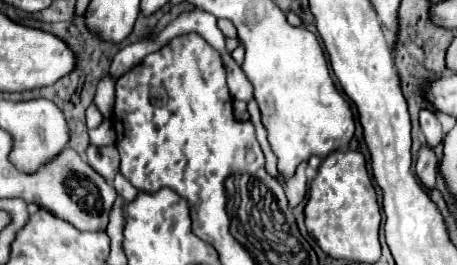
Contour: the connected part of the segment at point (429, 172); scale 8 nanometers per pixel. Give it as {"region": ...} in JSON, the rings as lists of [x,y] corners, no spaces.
{"region":[[[426,143],[420,147],[420,153],[418,153],[416,175],[418,175],[420,183],[426,185],[426,189],[434,189],[436,175],[438,175],[438,157],[436,157],[434,149],[428,147]]]}

